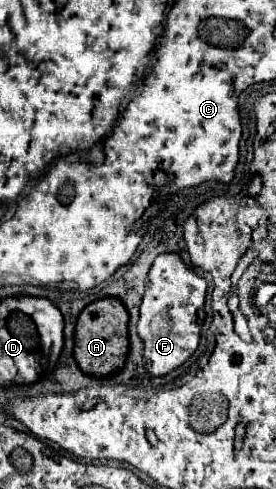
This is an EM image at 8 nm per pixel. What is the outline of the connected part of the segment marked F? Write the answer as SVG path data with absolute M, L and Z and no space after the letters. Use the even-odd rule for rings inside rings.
M161 253L155 257L147 275L137 321L137 335L143 339L145 369L151 375L167 375L195 353L205 315L205 293L205 279L195 275L177 253Z

